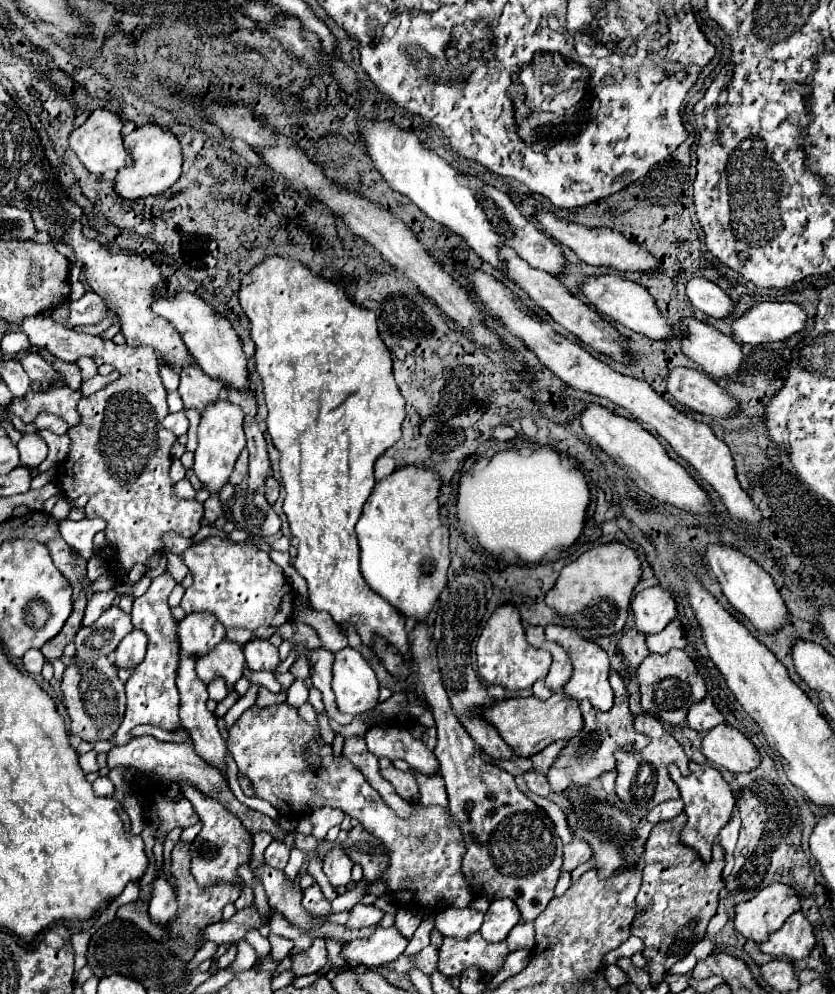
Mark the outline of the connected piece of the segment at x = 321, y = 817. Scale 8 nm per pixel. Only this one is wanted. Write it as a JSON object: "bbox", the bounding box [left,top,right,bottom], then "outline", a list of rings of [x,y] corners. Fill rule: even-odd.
{"bbox":[310,808,344,840],"outline":[[[318,808],[314,812],[310,812],[310,822],[314,826],[314,836],[318,840],[324,840],[326,838],[326,832],[332,828],[332,826],[340,826],[340,822],[344,820],[344,812],[342,810],[334,810],[334,808]]]}

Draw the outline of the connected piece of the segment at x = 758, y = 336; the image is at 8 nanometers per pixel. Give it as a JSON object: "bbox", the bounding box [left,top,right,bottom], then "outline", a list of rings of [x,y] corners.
{"bbox":[732,302,806,344],"outline":[[[760,302],[742,318],[734,320],[732,338],[742,344],[782,342],[802,332],[806,326],[806,312],[792,302]]]}

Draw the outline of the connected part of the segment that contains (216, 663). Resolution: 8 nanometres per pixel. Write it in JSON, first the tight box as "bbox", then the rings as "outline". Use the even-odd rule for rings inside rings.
{"bbox":[196,638,244,686],"outline":[[[224,638],[214,650],[196,658],[196,674],[200,680],[210,682],[212,678],[224,678],[228,686],[234,686],[242,676],[244,668],[244,652],[242,646]]]}

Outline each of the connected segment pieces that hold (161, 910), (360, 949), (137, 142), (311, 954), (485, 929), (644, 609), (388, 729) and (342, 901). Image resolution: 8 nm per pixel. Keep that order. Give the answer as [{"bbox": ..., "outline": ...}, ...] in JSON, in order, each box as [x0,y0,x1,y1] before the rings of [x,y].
[{"bbox":[148,868,176,924],"outline":[[[162,868],[162,870],[158,870],[158,878],[154,880],[148,914],[154,922],[164,924],[164,922],[168,922],[168,918],[172,918],[174,910],[176,910],[176,894],[174,894],[174,888],[168,884],[164,868]]]},{"bbox":[342,926,408,968],"outline":[[[396,926],[376,928],[370,938],[352,940],[342,946],[344,960],[356,960],[366,968],[376,968],[380,964],[388,964],[396,960],[404,948],[408,946],[408,938],[400,934]]]},{"bbox":[116,124,182,200],"outline":[[[158,124],[138,126],[132,134],[128,134],[124,138],[124,146],[132,154],[134,162],[130,166],[122,168],[116,176],[118,196],[122,196],[126,200],[156,196],[156,194],[162,194],[164,190],[168,190],[180,178],[182,150],[180,150],[178,138],[170,130],[164,130]]]},{"bbox":[292,938,328,976],"outline":[[[314,938],[314,944],[302,952],[292,956],[292,972],[296,976],[304,976],[304,974],[316,974],[320,970],[326,968],[328,964],[328,954],[326,954],[326,944],[324,938]]]},{"bbox":[480,898,520,942],"outline":[[[508,898],[494,900],[484,916],[480,934],[488,942],[502,942],[502,940],[506,940],[508,932],[518,922],[520,922],[520,912],[518,912],[516,904],[512,904],[512,900],[508,900]]]},{"bbox":[632,586,678,634],"outline":[[[662,586],[646,588],[632,600],[632,612],[636,616],[636,626],[644,634],[656,634],[664,630],[678,614],[676,600],[670,590]]]},{"bbox":[366,724,440,776],"outline":[[[380,724],[372,726],[366,736],[366,746],[378,758],[386,756],[390,760],[402,758],[410,764],[412,770],[418,770],[426,776],[440,774],[440,762],[436,760],[434,752],[424,746],[422,740],[416,740],[408,728],[400,724]]]},{"bbox":[332,878,368,912],"outline":[[[362,878],[362,880],[356,884],[356,888],[346,890],[342,896],[338,896],[336,900],[332,900],[332,910],[334,910],[334,912],[352,910],[352,908],[362,900],[362,896],[366,894],[366,886],[368,886],[368,882]]]}]

